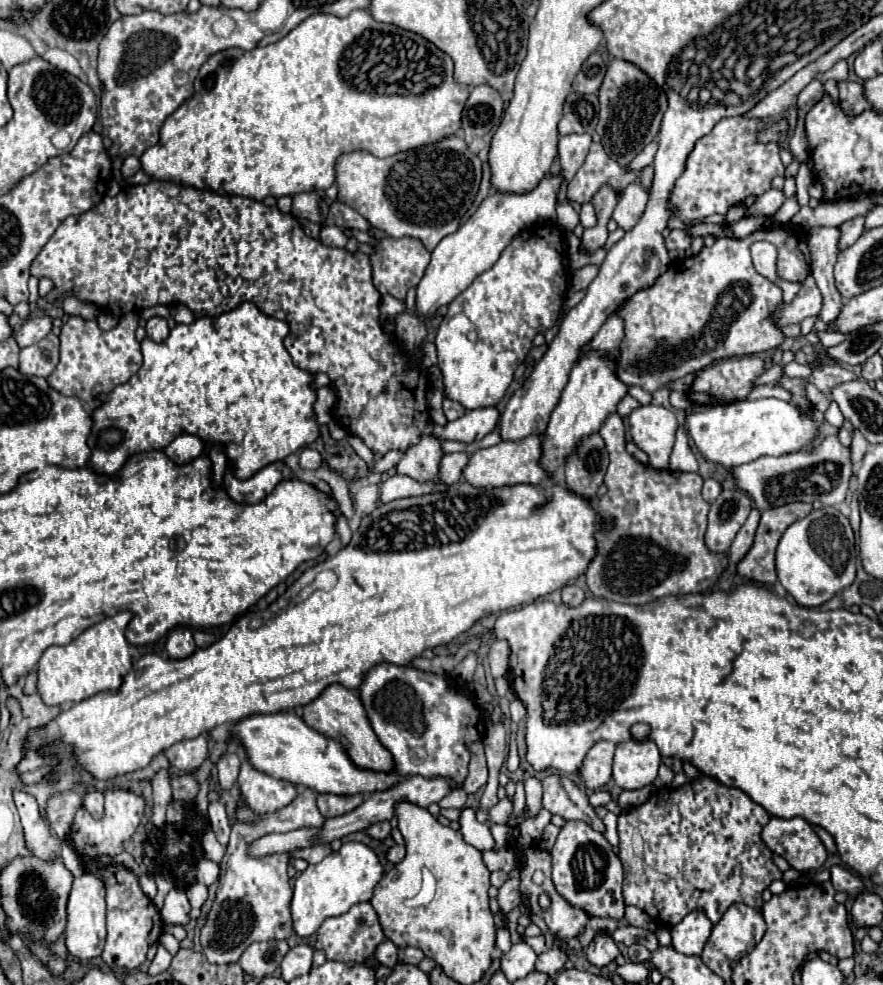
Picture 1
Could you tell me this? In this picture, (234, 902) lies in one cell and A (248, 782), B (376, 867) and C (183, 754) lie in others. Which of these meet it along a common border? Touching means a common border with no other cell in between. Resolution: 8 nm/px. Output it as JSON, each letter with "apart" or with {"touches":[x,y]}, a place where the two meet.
{"A":{"touches":[268,812]},"B":{"touches":[290,906]},"C":"apart"}

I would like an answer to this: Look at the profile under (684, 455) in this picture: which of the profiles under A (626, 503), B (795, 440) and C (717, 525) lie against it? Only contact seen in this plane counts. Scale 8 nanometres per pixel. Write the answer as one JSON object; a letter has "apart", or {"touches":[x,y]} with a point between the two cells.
{"A":{"touches":[681,471]},"B":{"touches":[688,432]},"C":"apart"}

